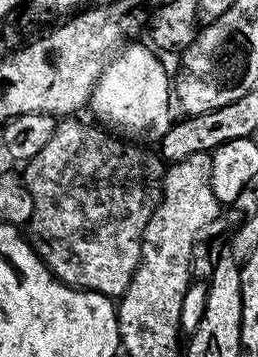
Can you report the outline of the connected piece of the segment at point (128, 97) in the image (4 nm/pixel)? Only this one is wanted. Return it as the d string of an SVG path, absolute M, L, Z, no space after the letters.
M133 44L123 47L100 74L88 108L94 111L93 119L99 125L134 132L133 139L138 142L158 142L164 134L168 134L172 123L172 76L166 73L163 57L153 47Z

